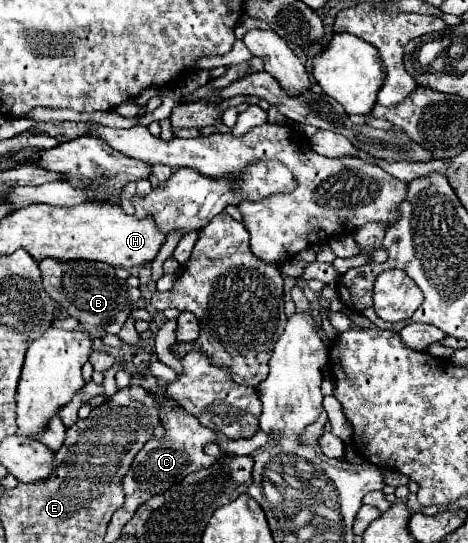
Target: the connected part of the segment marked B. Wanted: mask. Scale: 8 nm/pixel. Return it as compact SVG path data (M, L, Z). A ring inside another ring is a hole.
M44 259L38 263L46 293L72 317L76 317L92 337L118 333L132 309L130 285L114 275L114 267L98 261L58 261Z

